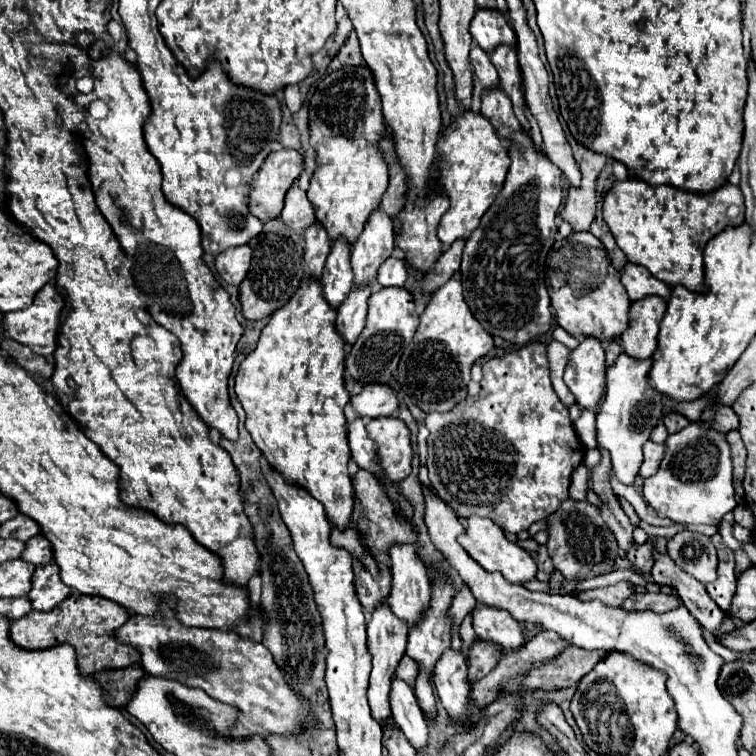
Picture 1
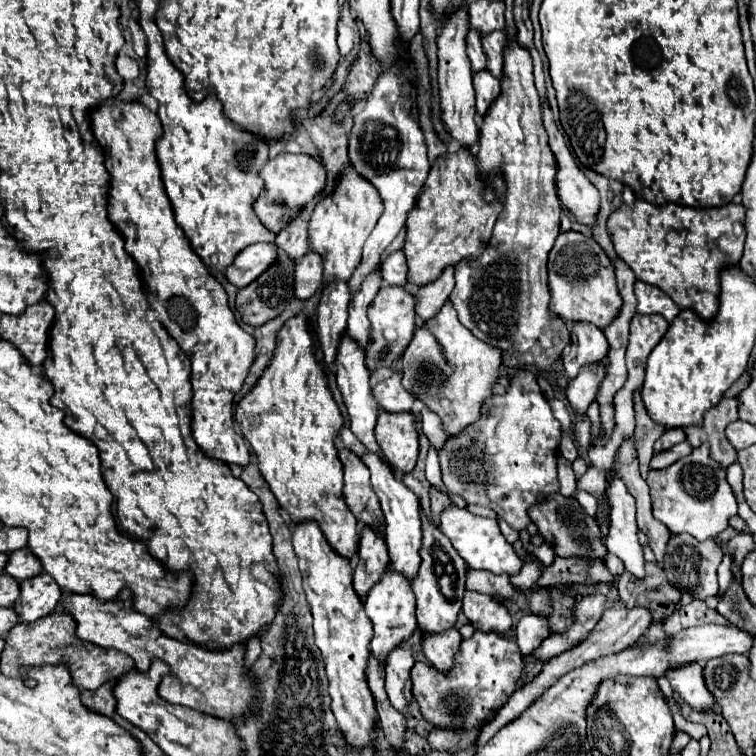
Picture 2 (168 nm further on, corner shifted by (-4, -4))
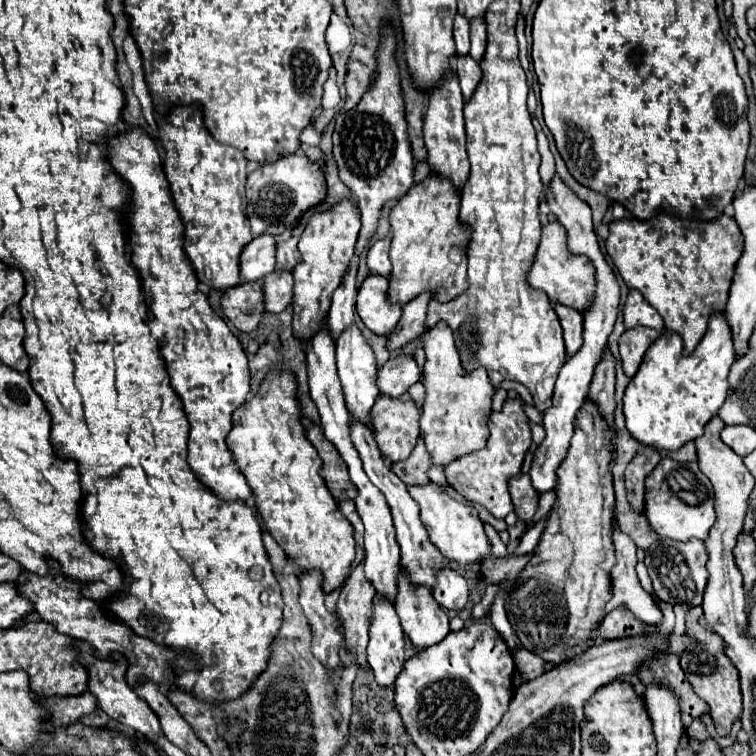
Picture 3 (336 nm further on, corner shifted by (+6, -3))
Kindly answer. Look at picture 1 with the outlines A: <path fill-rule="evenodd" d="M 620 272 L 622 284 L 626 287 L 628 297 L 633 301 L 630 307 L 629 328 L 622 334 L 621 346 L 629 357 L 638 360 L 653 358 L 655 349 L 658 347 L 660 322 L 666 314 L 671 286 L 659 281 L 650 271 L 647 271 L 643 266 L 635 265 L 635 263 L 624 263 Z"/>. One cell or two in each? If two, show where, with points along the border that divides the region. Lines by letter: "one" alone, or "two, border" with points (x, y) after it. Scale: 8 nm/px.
A: two, border (666, 300), (659, 295), (647, 295), (633, 302)

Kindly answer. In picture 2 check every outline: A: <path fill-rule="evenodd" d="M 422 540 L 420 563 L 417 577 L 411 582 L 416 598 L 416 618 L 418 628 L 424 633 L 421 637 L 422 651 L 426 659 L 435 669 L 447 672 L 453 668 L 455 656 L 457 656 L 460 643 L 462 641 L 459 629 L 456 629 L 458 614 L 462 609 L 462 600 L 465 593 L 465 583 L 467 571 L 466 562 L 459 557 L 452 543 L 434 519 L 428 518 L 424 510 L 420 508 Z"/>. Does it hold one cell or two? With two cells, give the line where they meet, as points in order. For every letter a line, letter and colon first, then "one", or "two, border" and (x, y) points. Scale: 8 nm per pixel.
A: two, border (454, 627), (439, 632), (424, 635)

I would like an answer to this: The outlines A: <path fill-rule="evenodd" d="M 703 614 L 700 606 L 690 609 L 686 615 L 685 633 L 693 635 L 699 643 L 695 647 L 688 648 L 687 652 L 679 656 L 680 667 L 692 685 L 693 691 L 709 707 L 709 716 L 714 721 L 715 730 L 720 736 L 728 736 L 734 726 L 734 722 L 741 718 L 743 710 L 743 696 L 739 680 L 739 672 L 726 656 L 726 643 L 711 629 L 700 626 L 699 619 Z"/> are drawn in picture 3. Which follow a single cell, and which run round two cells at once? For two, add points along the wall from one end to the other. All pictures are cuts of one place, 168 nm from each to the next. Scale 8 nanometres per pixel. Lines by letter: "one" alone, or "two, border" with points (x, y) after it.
A: one

